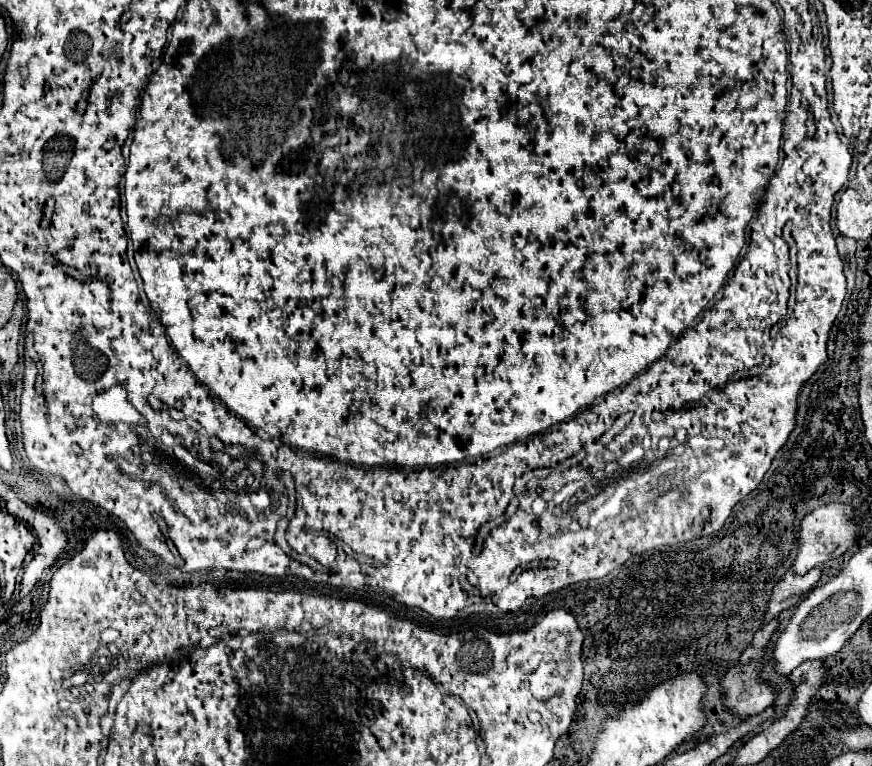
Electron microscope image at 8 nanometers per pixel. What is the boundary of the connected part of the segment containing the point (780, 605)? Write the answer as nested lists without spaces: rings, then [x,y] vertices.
[[[812,568],[804,576],[792,574],[788,570],[786,576],[782,578],[782,582],[778,582],[774,586],[774,590],[772,590],[772,598],[770,598],[770,604],[768,604],[768,612],[766,612],[764,622],[776,618],[782,610],[794,608],[800,602],[800,598],[804,598],[818,584],[820,576],[822,576],[822,570],[820,568]]]

